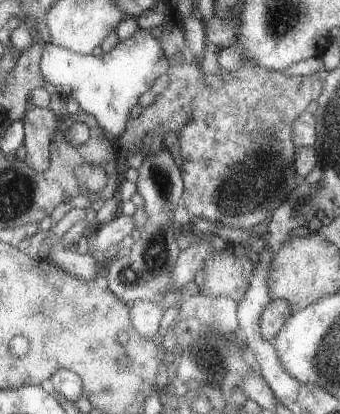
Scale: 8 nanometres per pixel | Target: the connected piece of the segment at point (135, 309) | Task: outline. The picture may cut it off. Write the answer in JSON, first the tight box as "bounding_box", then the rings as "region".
{"bounding_box":[128,299,162,339],"region":[[[137,299],[129,303],[128,316],[131,327],[141,339],[157,339],[157,329],[162,311],[152,301]]]}

